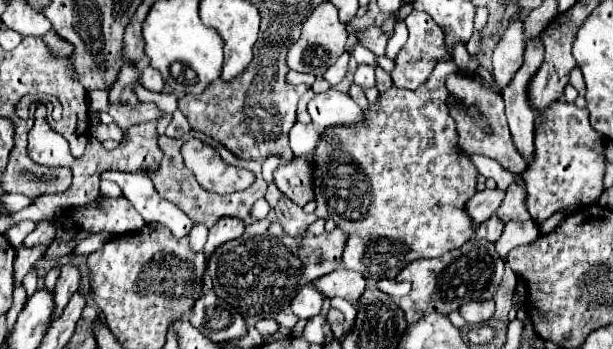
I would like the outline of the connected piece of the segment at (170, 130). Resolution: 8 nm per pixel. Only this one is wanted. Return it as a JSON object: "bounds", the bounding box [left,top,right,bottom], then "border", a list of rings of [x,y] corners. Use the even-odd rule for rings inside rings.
{"bounds":[165,109,191,139],"border":[[[177,109],[177,111],[173,113],[173,121],[169,123],[165,135],[167,135],[167,137],[175,137],[175,139],[179,139],[179,137],[183,137],[183,135],[189,133],[189,131],[191,131],[191,125],[189,125],[187,117]]]}

